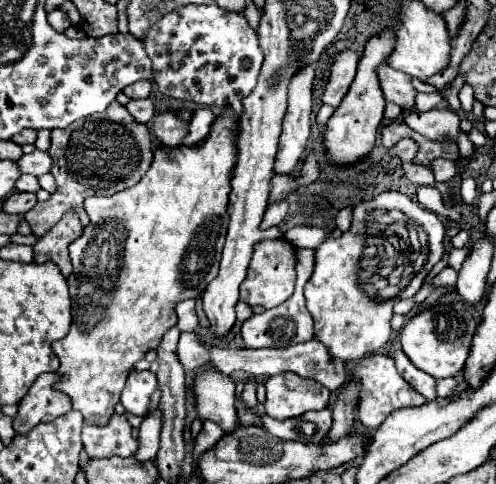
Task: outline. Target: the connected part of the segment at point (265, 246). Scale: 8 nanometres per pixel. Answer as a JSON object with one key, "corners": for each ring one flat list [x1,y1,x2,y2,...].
{"corners":[[261,240,255,244,253,258,247,270,247,278,241,284,241,300,251,306,273,308,283,304,293,294,293,282,297,278,297,248,289,240]]}

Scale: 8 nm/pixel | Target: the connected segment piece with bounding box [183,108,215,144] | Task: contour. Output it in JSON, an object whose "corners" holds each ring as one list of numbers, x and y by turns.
{"corners":[[199,108,193,112,193,118,191,118,191,132,187,134,187,140,183,140,183,144,195,144,195,142,201,142,207,134,209,134,209,128,211,128,211,122,213,122,213,112,209,108]]}

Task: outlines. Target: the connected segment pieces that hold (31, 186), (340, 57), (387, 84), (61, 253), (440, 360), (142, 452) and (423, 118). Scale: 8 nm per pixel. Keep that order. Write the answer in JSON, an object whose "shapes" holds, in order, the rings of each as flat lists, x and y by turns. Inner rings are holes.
{"shapes":[[[21,176,19,180,17,180,17,184,15,184,15,190,21,190,21,192,37,192,41,186,39,186,39,182,37,182,37,178,35,176]],[[343,50,335,56,335,62,331,66,331,76,329,82,325,86,325,94,323,94,323,104,329,104,333,108,337,108,343,100,343,96,347,94,355,72,357,72,357,64,359,64,359,54,353,50]],[[389,64,379,66,377,70,381,80,381,90,387,98,387,102,397,104,399,108,413,108,417,90,411,84,411,78,407,74,401,74,399,70,393,70]],[[65,214,61,222,57,222,39,242,33,246,35,250,35,262,55,262,63,276,71,274,71,260,67,246,79,238,83,232,83,226,77,216]],[[455,300,447,304,435,304,433,308,423,310,417,316,413,316,403,326,399,342,407,358,419,370,431,374,433,378,449,378,449,376,457,376,465,368,465,360,469,356,475,328,477,328,477,322,471,310,461,300]],[[151,410,139,426,139,450,135,452,137,460,155,460,159,452,159,434,161,434,161,410]],[[429,110,429,112,411,112,405,118,407,126,429,140,457,140,459,136,459,116,451,110]]]}

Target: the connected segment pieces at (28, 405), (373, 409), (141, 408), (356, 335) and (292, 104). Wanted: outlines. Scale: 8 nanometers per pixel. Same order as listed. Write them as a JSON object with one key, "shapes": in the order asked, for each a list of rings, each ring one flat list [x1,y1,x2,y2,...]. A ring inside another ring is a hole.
{"shapes":[[[49,372,41,374,37,382,33,382,25,398,19,402,19,412,13,418,13,428,17,434,27,434,39,422,51,422,71,410,69,396,53,390,57,378,61,378,61,374]],[[371,354,367,358,363,358,351,372,353,378,361,380,363,388,361,388,361,396,359,396,359,406,357,406,357,420,375,430,377,426,381,426,381,422,393,412,393,410,399,410,399,408,405,408,405,406,421,406,425,404,425,398,415,392,401,376,399,372,395,370,395,362,393,358,389,356,383,356,383,354]],[[133,370,127,378,125,390,121,394,121,404,125,406,127,412,131,412,135,416,145,416,155,388,157,388,157,378,153,372]],[[397,190,381,192,371,202,357,202,351,206,351,212,353,222,349,232,317,246,315,272,305,284,307,310,315,320,315,340,319,340,333,358,343,362,361,360,365,354,383,348,391,340,395,300,409,299,417,294,423,278,443,256,445,236,445,226,435,212,421,208],[387,222,393,222,393,230,387,228],[391,234,397,238,397,244,393,246,395,254,385,248,385,240,389,240]],[[313,68,299,70,289,84,289,108,283,118,283,132,279,138,279,152,275,158,275,174,289,176,299,164,311,128,311,88]]]}

